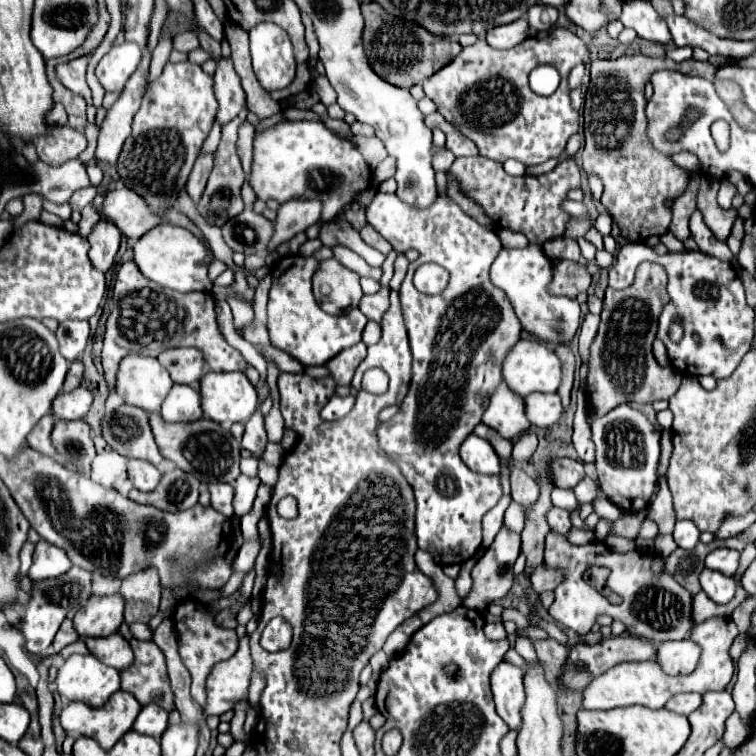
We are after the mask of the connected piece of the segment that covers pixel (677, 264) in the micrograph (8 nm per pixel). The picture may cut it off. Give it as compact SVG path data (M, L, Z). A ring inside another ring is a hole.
M625 243L617 253L613 267L609 269L609 287L629 287L635 279L635 267L643 261L659 263L669 273L669 303L663 307L659 315L657 339L665 343L671 365L683 375L711 375L715 379L727 379L751 349L755 319L753 309L745 301L745 289L737 271L731 267L731 263L723 263L701 251L657 255L645 243ZM675 315L681 315L683 323L687 323L687 333L679 343L673 343L667 335L671 319ZM695 335L699 335L699 343L693 339Z

